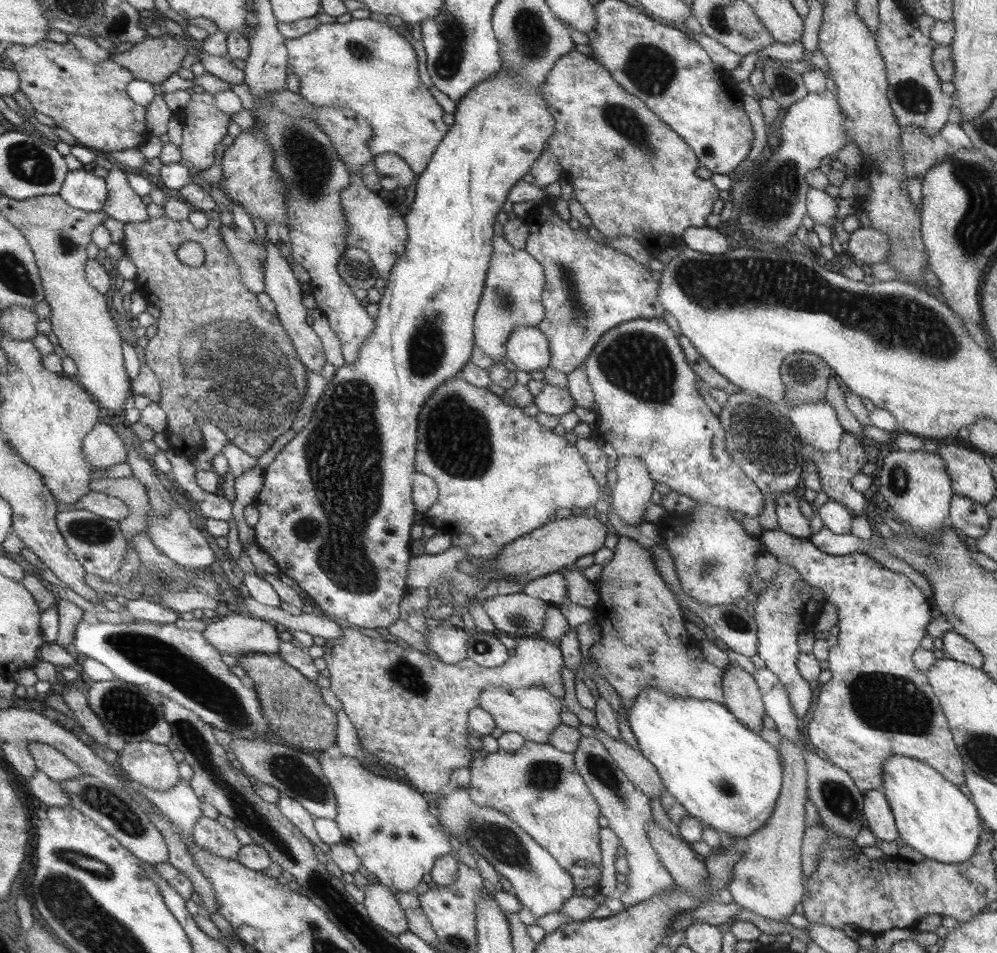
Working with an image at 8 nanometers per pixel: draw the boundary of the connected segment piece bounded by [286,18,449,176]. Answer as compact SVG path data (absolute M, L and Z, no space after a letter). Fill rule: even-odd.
M355 20L346 24L321 24L316 31L290 39L287 66L300 80L298 94L314 106L324 108L350 108L352 112L364 116L373 126L374 136L370 139L370 149L379 154L392 152L401 156L414 173L421 175L429 166L434 151L449 132L442 114L445 112L432 94L422 86L418 78L416 52L406 38L394 32L388 24L366 20Z

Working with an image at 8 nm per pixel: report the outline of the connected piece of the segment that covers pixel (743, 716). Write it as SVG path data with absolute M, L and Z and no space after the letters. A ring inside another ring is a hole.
M729 664L723 680L725 706L754 732L760 730L764 706L756 678L740 666Z

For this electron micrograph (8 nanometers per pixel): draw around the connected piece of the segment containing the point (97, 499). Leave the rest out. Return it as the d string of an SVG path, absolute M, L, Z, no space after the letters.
M92 492L90 495L82 498L82 501L76 505L64 505L60 503L60 506L62 506L62 509L67 510L90 510L104 516L104 518L118 521L126 520L130 517L130 505L106 493L99 494L98 492Z

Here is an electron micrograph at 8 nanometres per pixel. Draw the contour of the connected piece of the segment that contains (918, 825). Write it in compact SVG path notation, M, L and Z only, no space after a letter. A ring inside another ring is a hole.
M894 755L885 762L885 786L882 791L892 806L896 817L897 831L905 844L924 854L926 859L934 859L946 864L964 863L973 858L980 844L980 813L976 807L952 781L946 780L941 772L921 760L904 755Z

